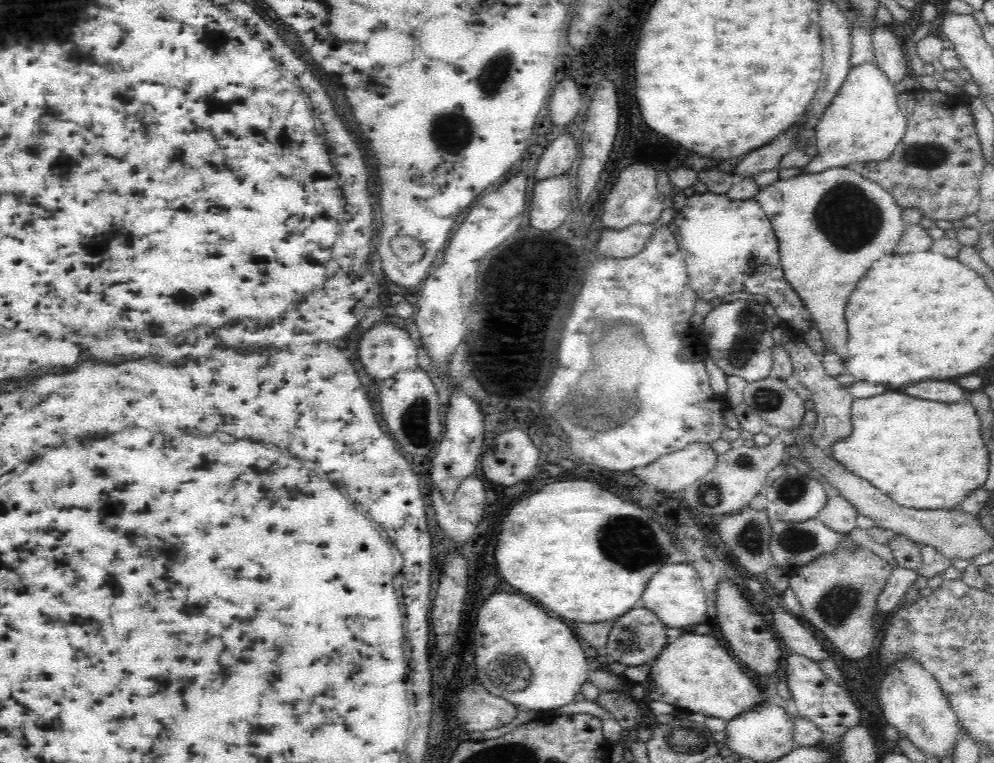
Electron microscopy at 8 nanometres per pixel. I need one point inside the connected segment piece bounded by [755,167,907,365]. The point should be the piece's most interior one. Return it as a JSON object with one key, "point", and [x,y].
{"point":[832,225]}

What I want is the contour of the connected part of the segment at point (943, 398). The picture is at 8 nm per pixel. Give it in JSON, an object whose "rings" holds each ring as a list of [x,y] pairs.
{"rings":[[[924,380],[918,384],[908,384],[902,388],[902,392],[916,398],[938,402],[959,402],[965,397],[965,389],[956,382],[942,382],[942,380]]]}

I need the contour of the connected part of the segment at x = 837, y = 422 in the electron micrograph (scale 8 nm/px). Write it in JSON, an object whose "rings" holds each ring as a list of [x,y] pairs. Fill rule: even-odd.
{"rings":[[[792,340],[784,348],[788,351],[793,363],[793,382],[799,382],[806,386],[812,393],[811,400],[816,404],[817,424],[814,434],[812,434],[812,439],[816,441],[816,445],[820,445],[824,449],[830,449],[836,446],[838,441],[848,440],[852,436],[852,432],[854,432],[851,417],[854,398],[847,392],[847,387],[840,384],[835,377],[826,373],[824,364],[822,364],[823,358],[816,355],[803,340]]]}

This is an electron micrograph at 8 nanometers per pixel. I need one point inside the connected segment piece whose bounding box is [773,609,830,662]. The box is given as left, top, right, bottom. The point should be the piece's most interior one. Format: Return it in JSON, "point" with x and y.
{"point":[790,627]}

